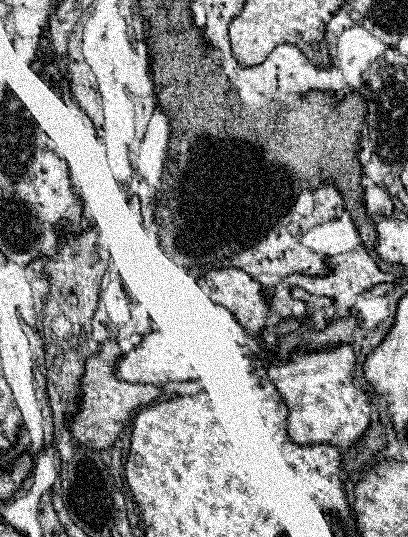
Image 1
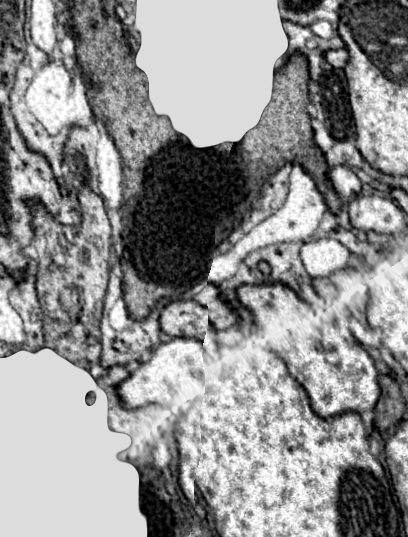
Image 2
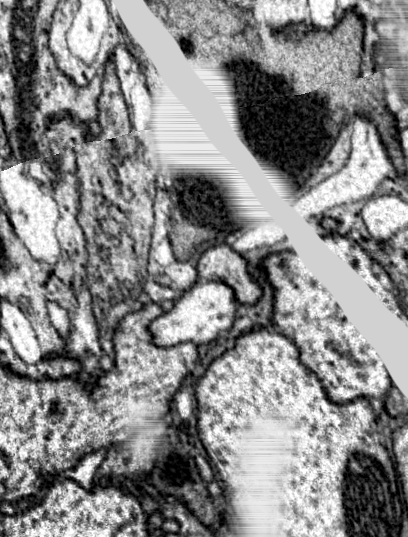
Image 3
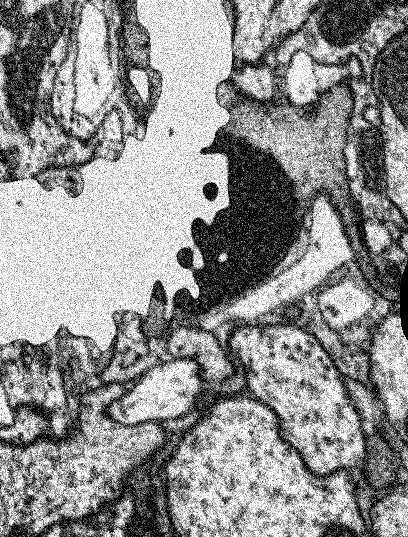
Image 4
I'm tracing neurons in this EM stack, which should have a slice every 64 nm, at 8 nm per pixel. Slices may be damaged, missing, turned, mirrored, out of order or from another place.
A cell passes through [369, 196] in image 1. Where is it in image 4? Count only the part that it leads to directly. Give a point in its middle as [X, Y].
[377, 237]

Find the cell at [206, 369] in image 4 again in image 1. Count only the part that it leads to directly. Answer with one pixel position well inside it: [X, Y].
[237, 291]

